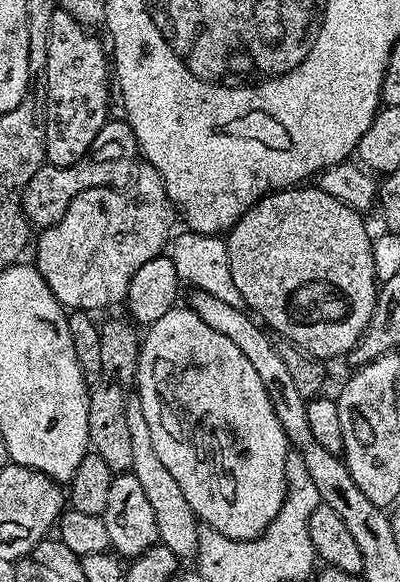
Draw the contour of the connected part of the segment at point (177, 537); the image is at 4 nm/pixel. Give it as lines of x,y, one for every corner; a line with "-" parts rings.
137,396
127,397
126,415
128,440
132,444
132,472
136,480
140,480
140,485
147,494
152,504
152,512
156,512
159,543
169,548
179,560
193,559
198,552
200,523
192,512
188,500
184,500
184,491
176,485
176,480
169,474
168,468
164,468
164,463
156,453
156,447
152,444
152,432
148,429
148,420
144,420
144,408

